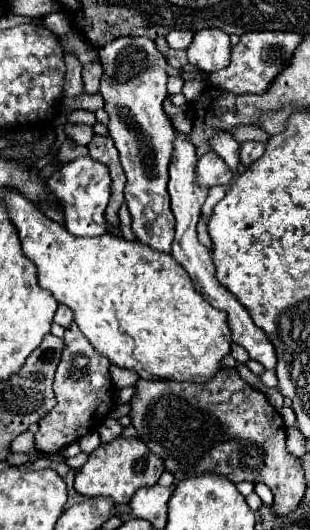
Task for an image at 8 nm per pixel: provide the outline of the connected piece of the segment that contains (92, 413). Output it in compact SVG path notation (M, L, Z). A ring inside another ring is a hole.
M72 322L70 328L64 332L64 352L62 362L58 364L56 378L54 378L54 394L56 394L56 406L52 412L48 412L46 418L38 422L38 432L34 436L36 450L46 452L46 456L56 454L64 446L72 444L74 440L80 440L84 434L98 430L102 420L108 418L112 408L116 406L116 394L112 388L110 378L110 362L106 356L98 354L92 344L86 340L86 336L76 328Z

